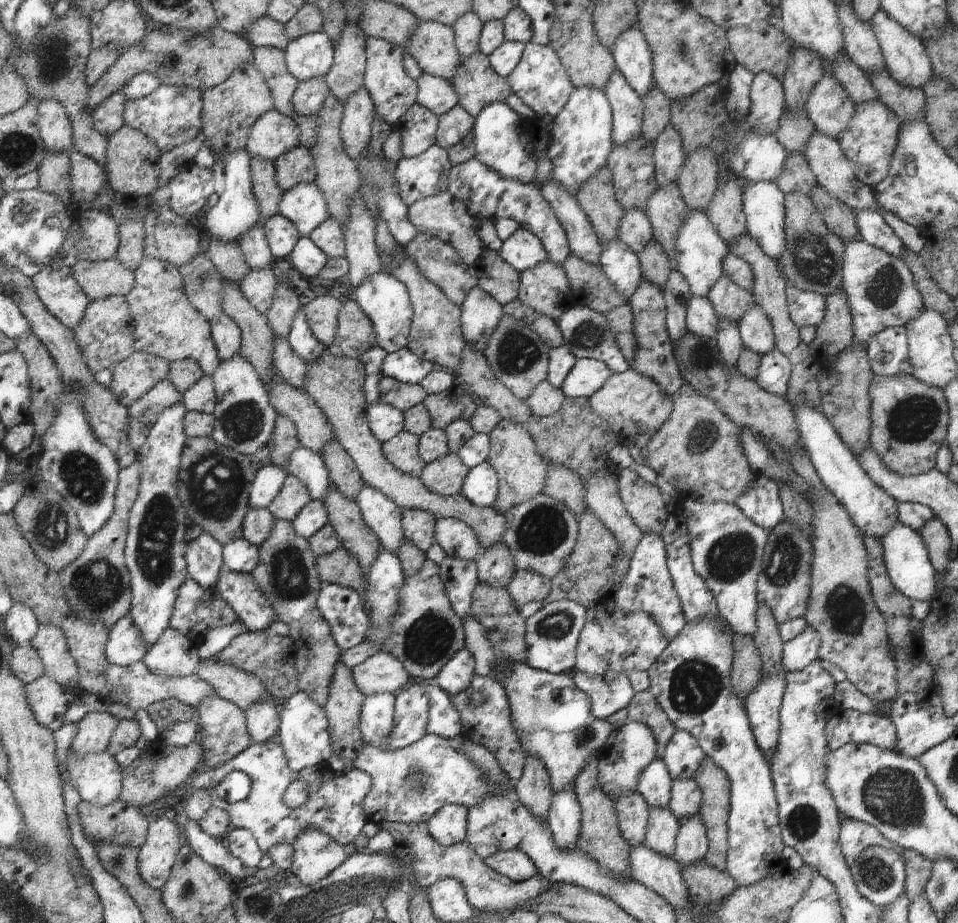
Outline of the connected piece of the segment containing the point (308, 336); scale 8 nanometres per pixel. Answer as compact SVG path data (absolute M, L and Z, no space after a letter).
M303 306L292 321L291 331L287 338L292 350L306 363L319 359L327 349L310 330L306 322Z

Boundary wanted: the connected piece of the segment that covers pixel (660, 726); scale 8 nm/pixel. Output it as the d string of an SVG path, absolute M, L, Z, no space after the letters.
M649 690L635 693L627 709L628 720L645 724L650 728L657 742L657 758L663 760L665 746L677 729L668 720L662 707L654 700L653 694Z

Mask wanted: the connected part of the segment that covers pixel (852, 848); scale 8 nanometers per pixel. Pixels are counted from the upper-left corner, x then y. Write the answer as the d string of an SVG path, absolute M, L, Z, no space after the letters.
M840 814L841 831L839 832L840 848L851 867L856 859L870 847L882 847L896 851L899 855L905 852L899 844L888 840L877 828L871 824L857 821Z

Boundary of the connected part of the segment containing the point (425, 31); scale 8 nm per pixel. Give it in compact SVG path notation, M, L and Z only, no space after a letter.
M420 21L408 51L424 73L442 77L450 82L454 78L462 58L455 45L455 34L451 26L430 21Z

